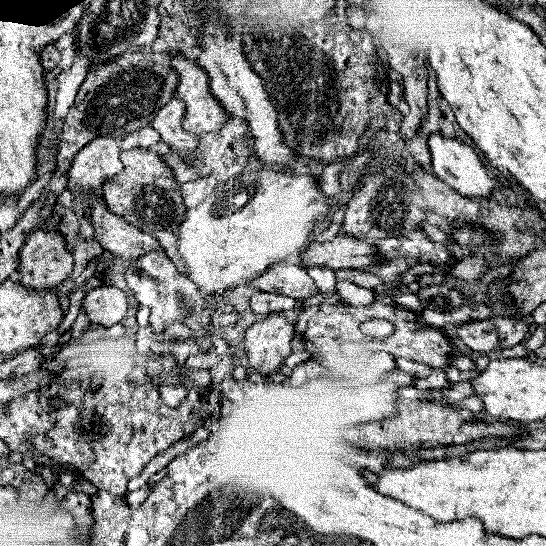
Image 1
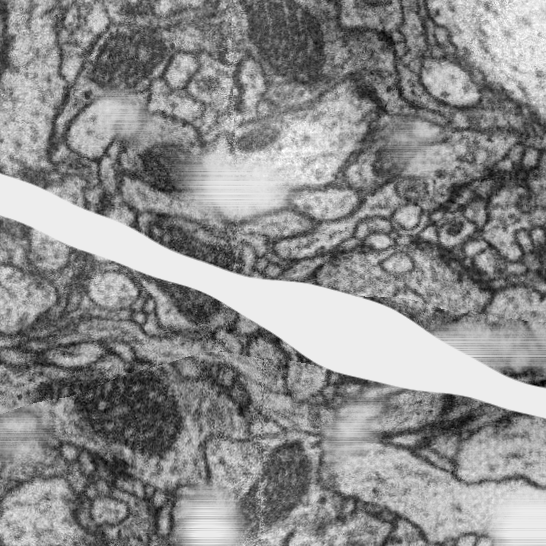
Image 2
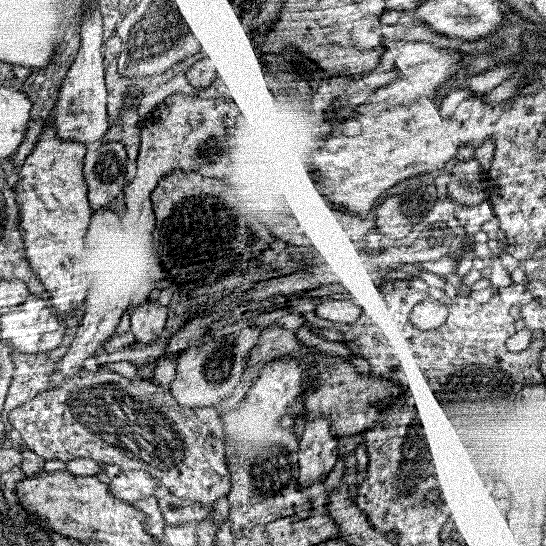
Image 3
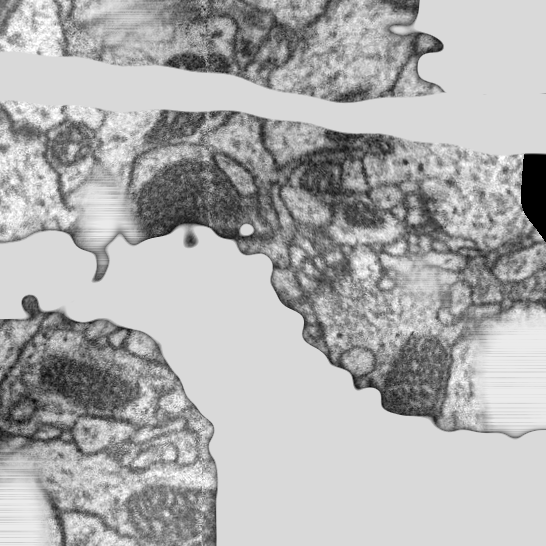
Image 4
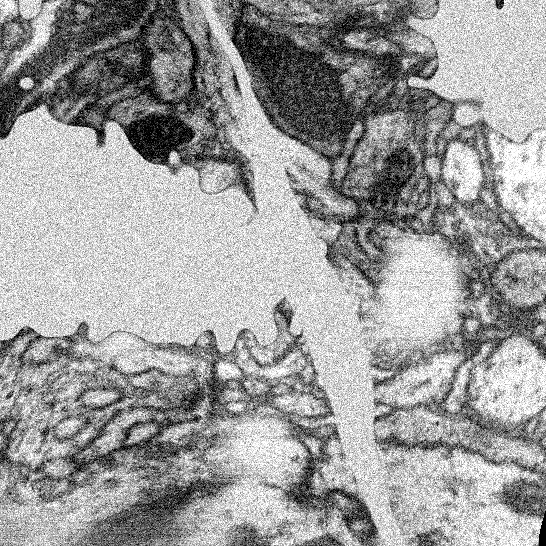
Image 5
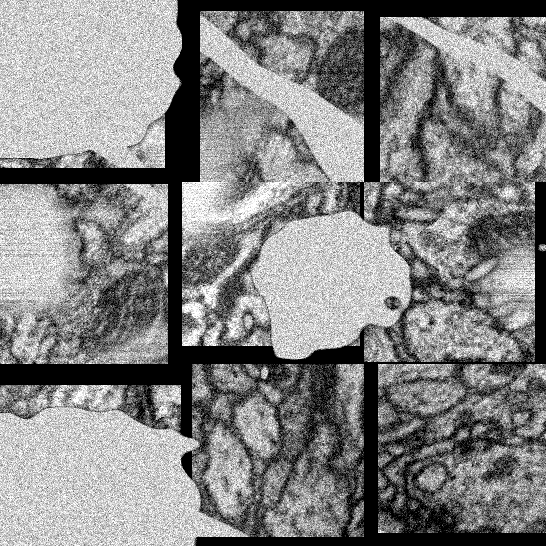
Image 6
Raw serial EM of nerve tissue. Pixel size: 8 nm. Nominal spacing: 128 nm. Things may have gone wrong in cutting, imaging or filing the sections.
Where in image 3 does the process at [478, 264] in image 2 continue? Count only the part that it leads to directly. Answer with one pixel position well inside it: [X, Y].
[537, 318]

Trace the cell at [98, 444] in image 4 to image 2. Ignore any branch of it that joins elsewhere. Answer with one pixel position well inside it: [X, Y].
[108, 512]

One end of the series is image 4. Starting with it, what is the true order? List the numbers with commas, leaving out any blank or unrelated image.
4, 3, 6, 2, 1, 5

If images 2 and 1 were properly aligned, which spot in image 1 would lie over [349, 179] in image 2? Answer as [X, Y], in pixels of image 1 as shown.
[334, 230]

